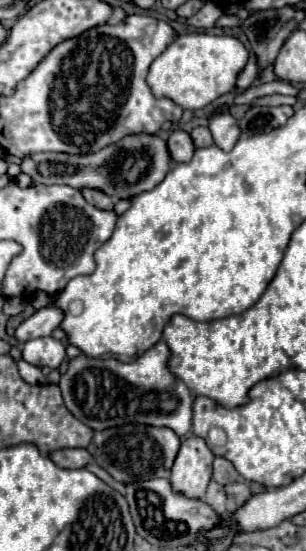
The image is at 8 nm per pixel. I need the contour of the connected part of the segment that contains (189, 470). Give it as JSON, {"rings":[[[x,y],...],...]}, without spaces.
{"rings":[[[194,435],[184,439],[172,465],[172,491],[190,499],[204,499],[212,479],[212,461],[214,455],[204,439]]]}

